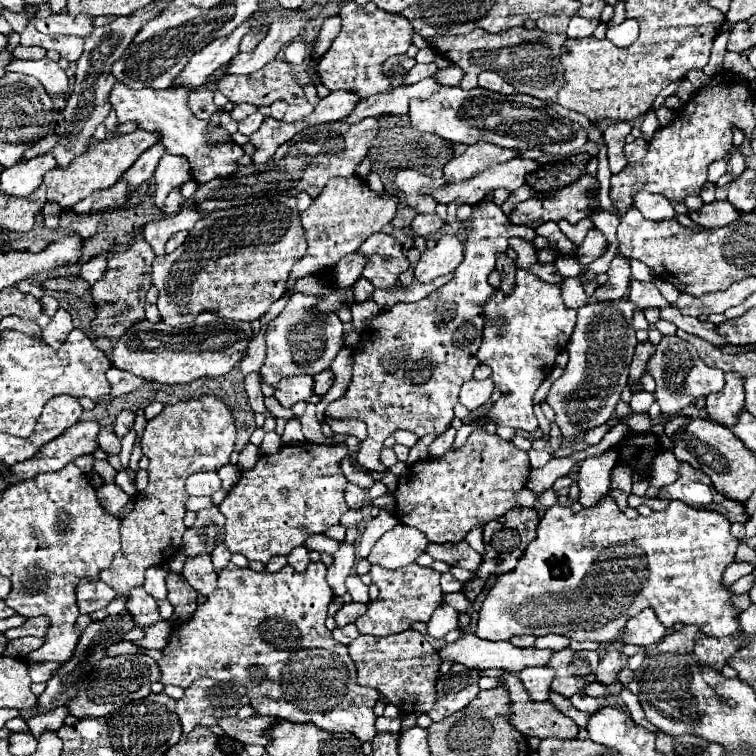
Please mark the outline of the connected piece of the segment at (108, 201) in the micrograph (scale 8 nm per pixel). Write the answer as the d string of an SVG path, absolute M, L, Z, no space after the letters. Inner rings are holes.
M119 180L115 186L107 188L107 190L99 190L93 192L91 196L83 198L79 204L75 204L75 208L71 208L71 212L75 214L89 214L89 212L97 212L97 210L105 210L105 208L113 208L119 202L125 200L127 196L127 182Z

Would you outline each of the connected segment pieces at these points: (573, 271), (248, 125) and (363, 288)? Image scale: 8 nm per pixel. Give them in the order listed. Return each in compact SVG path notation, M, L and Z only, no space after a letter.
M560 255L555 262L559 273L565 278L576 277L580 273L580 263L569 255Z
M255 112L255 114L247 116L247 118L243 118L241 122L237 122L237 130L239 130L241 134L249 136L249 134L257 132L257 128L261 126L261 122L263 122L263 114L261 114L261 112Z
M359 278L353 286L353 296L357 302L365 302L373 296L373 290L375 290L375 286L367 278Z

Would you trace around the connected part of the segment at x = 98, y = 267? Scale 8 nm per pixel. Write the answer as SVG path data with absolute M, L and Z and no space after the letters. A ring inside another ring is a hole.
M107 252L97 254L95 258L91 258L89 262L85 262L81 266L81 276L83 280L87 280L89 284L95 284L95 280L99 280L107 270Z

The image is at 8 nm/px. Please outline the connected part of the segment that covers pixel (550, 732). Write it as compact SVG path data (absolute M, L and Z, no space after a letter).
M503 674L503 688L509 692L509 720L523 736L535 738L577 738L577 724L563 716L551 702L531 702L517 676Z

